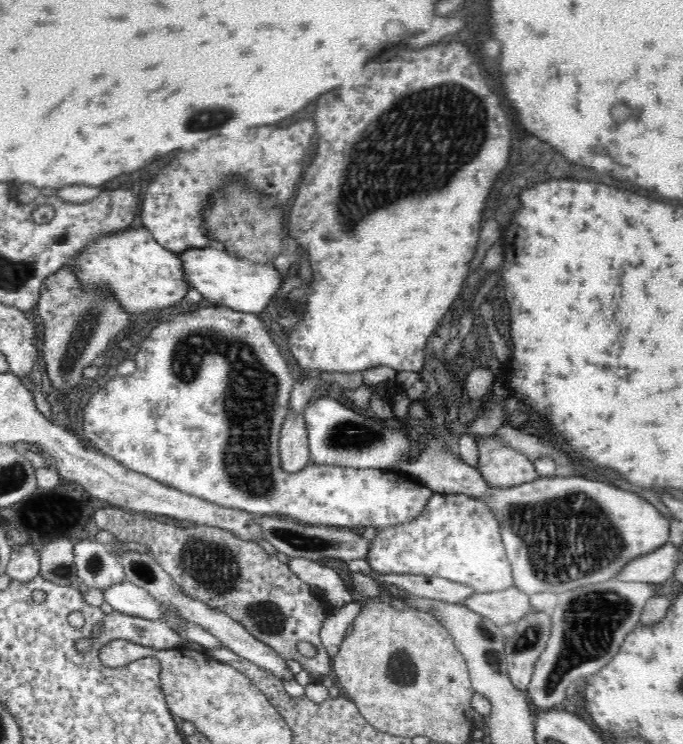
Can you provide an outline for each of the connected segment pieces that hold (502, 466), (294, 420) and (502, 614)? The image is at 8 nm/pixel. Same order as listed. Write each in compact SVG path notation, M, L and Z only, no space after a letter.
M493 435L476 436L478 447L478 472L493 488L510 488L538 480L534 463L522 452L504 446Z
M289 411L279 438L280 464L288 473L298 472L312 462L304 415Z
M515 587L501 592L474 593L463 601L470 611L489 619L498 627L517 623L518 620L533 612L529 595Z

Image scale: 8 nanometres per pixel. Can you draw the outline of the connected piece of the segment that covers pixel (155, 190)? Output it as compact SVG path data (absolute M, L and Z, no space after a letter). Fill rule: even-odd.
M302 120L286 128L276 128L276 124L252 128L250 134L240 138L240 142L230 138L224 142L204 140L202 144L194 146L194 150L180 150L176 160L172 160L149 184L137 222L152 233L157 244L176 254L213 246L216 241L210 240L206 225L202 225L202 210L210 204L218 186L226 184L228 176L238 176L254 190L270 198L266 208L286 204L300 180L298 176L302 174L302 160L314 132L314 122Z

